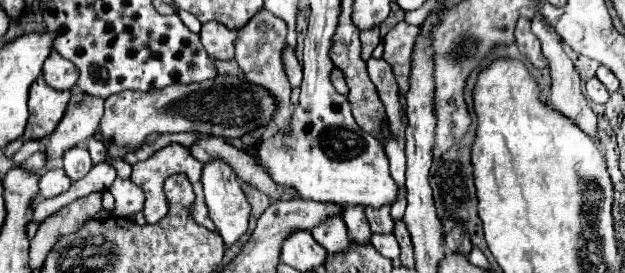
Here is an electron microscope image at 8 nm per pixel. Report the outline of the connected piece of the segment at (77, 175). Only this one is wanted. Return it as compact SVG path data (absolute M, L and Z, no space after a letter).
M76 146L76 148L70 148L66 154L64 154L64 172L72 178L72 180L80 180L84 178L90 168L92 168L92 160L90 160L90 152L84 148L84 146Z

